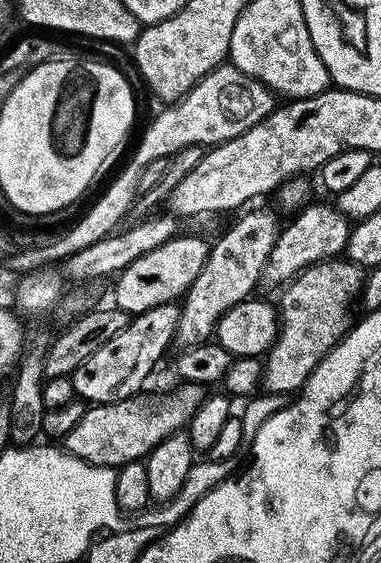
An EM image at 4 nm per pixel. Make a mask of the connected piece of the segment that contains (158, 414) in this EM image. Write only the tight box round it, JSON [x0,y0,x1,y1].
[64,381,204,468]

